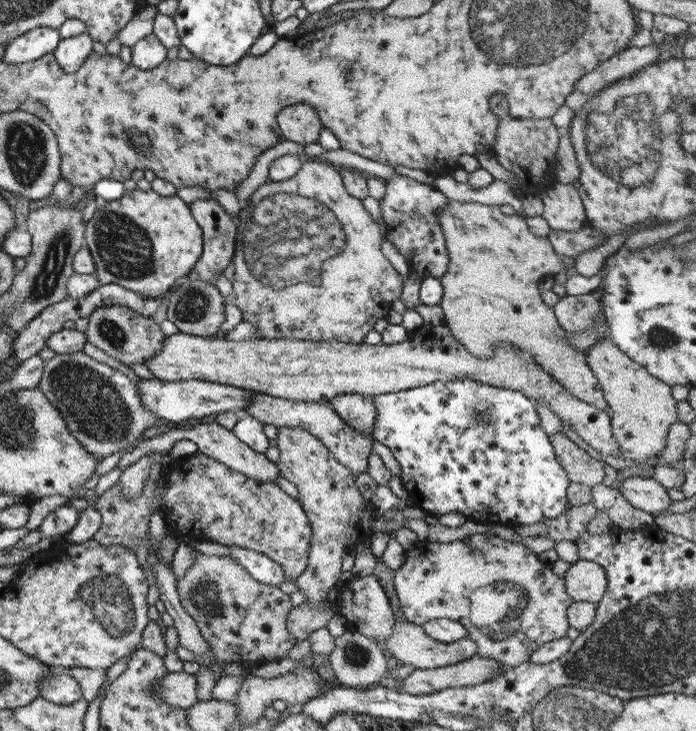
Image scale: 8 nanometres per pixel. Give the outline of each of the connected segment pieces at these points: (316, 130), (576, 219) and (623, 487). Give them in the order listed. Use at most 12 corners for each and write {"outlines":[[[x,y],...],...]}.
{"outlines":[[[306,103],[283,108],[281,136],[300,144],[318,142],[323,124]],[[552,181],[542,194],[552,230],[587,225],[573,184]],[[628,477],[618,484],[638,510],[658,516],[672,503],[653,478]]]}

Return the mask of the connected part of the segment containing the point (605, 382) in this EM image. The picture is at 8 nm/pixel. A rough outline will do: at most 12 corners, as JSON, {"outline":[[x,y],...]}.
{"outline":[[610,336],[587,363],[619,458],[655,468],[679,420],[671,386]]}

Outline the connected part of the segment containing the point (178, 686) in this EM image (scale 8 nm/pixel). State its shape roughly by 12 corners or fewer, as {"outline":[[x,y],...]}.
{"outline":[[169,672],[153,686],[170,707],[200,702],[194,675]]}

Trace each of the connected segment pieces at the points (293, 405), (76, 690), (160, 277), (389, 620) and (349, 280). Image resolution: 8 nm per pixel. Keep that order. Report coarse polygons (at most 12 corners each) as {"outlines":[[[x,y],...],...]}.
{"outlines":[[[254,393],[243,415],[299,427],[356,476],[373,438],[356,432],[330,402]],[[63,669],[50,674],[40,697],[58,705],[83,699],[79,683]],[[125,190],[85,226],[100,285],[167,297],[203,253],[176,195]],[[354,577],[340,614],[383,650],[395,618],[378,578]],[[328,162],[239,206],[259,338],[360,343],[401,299]]]}

